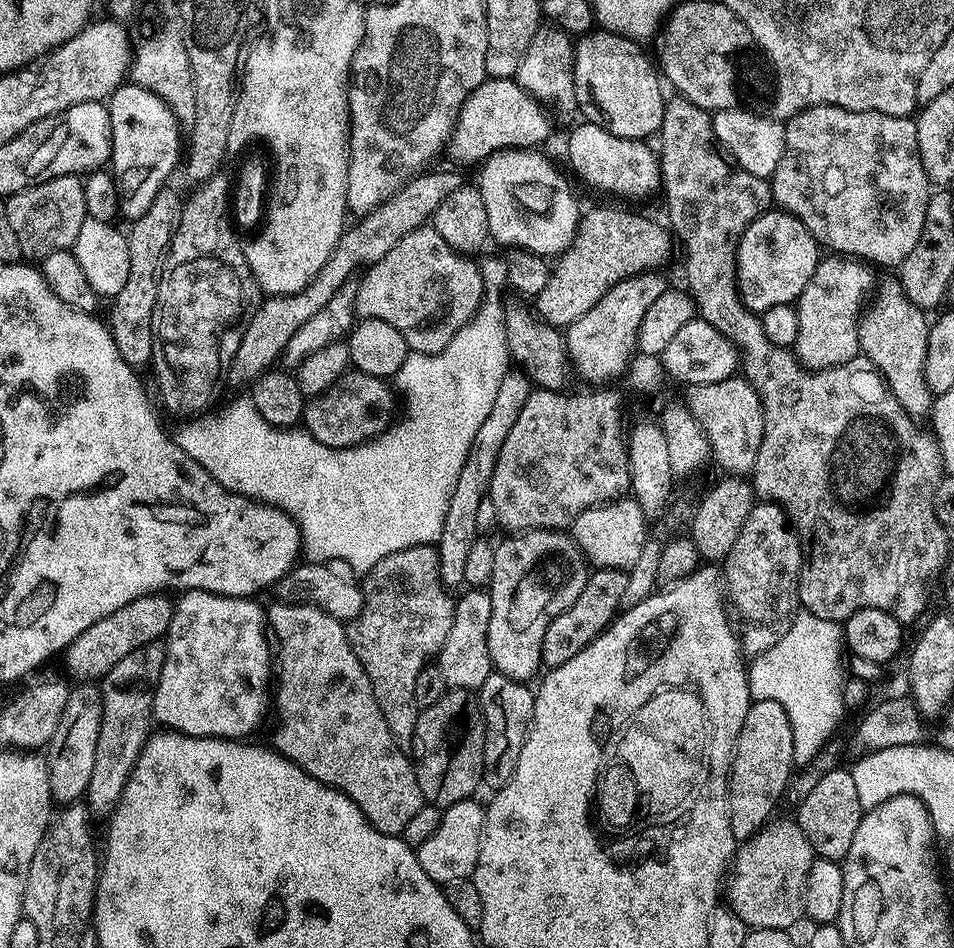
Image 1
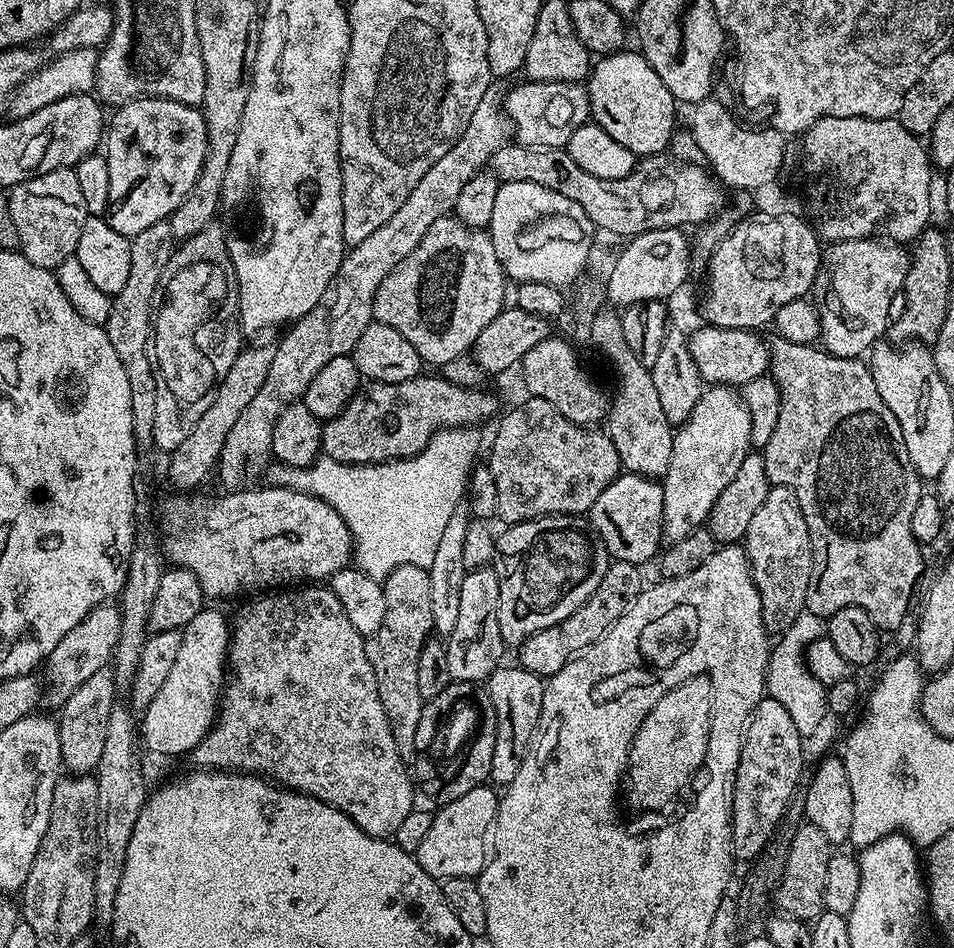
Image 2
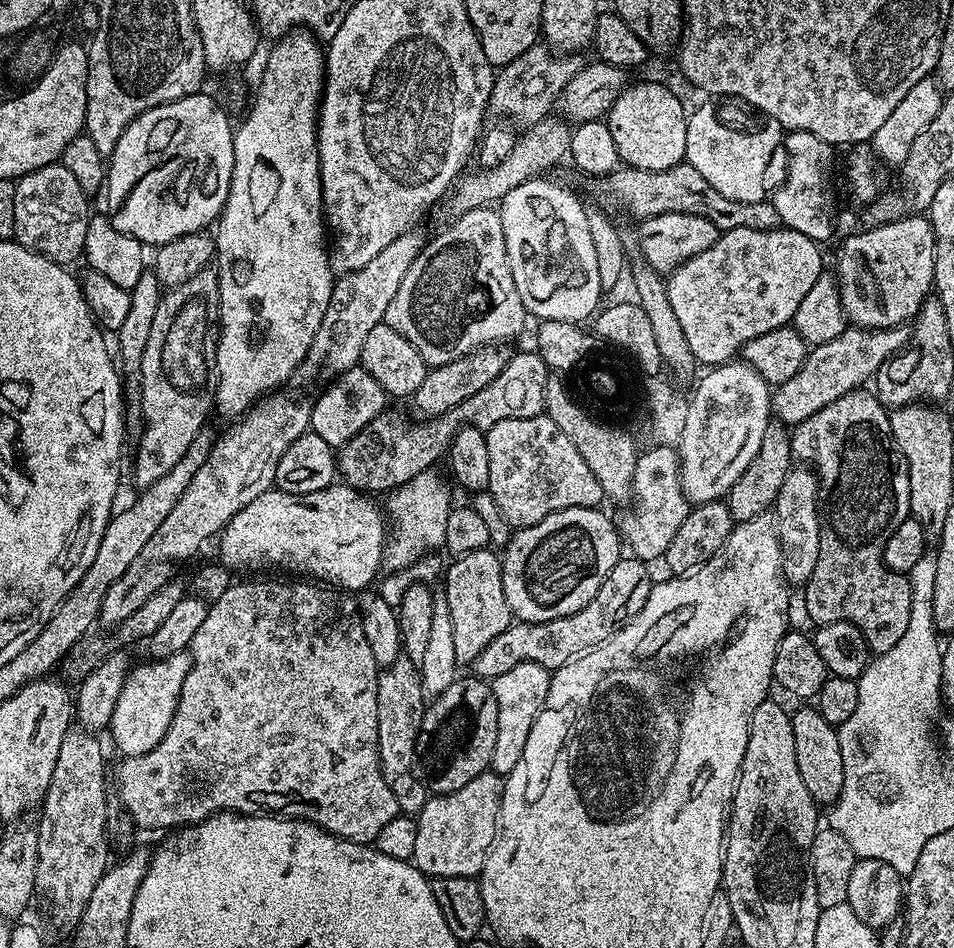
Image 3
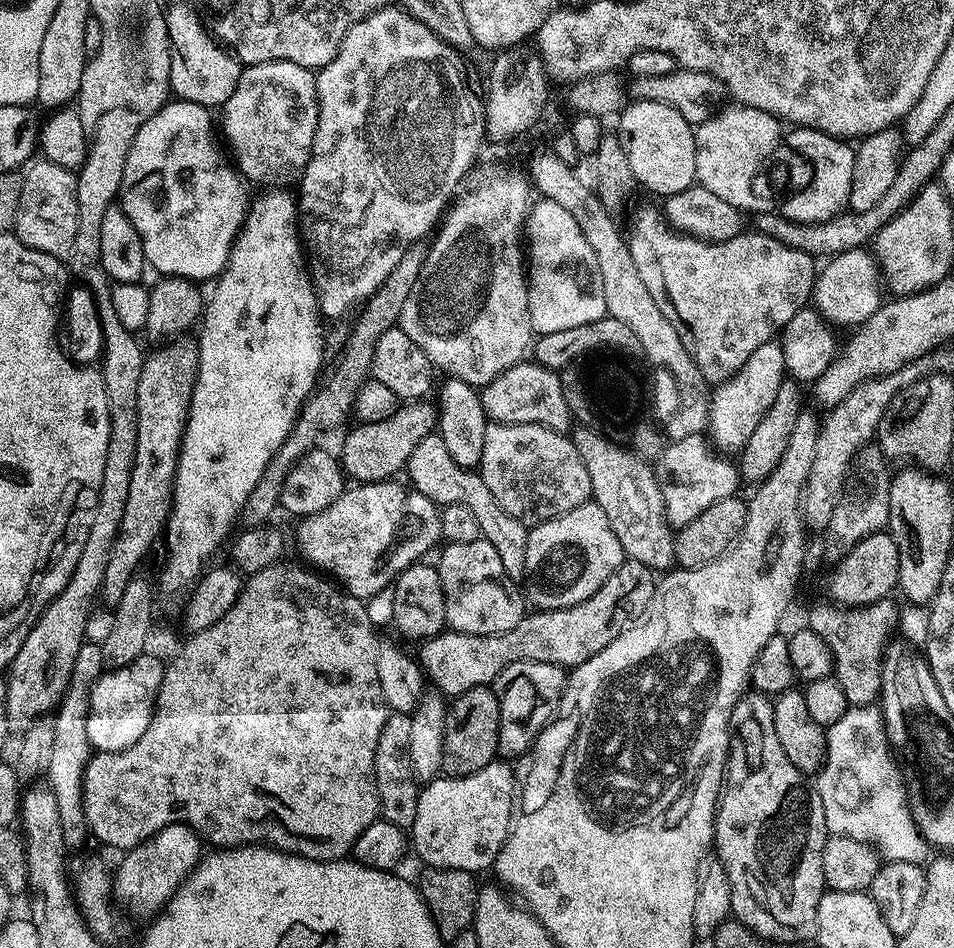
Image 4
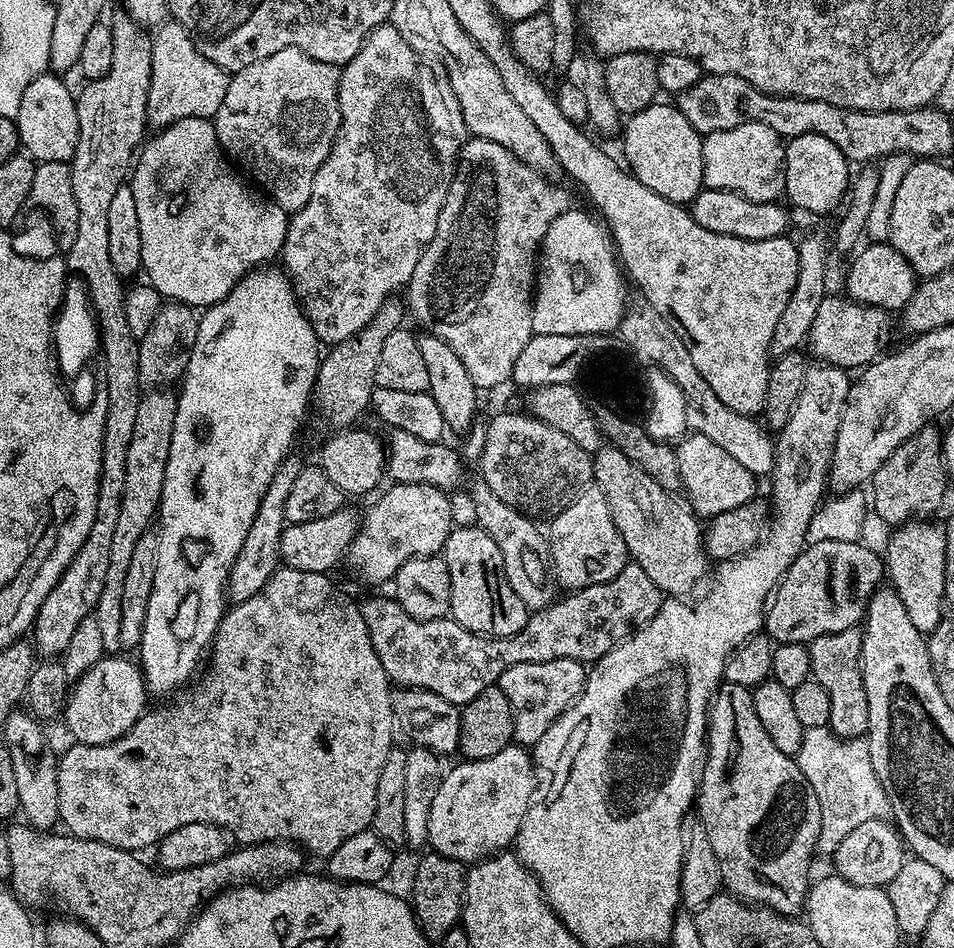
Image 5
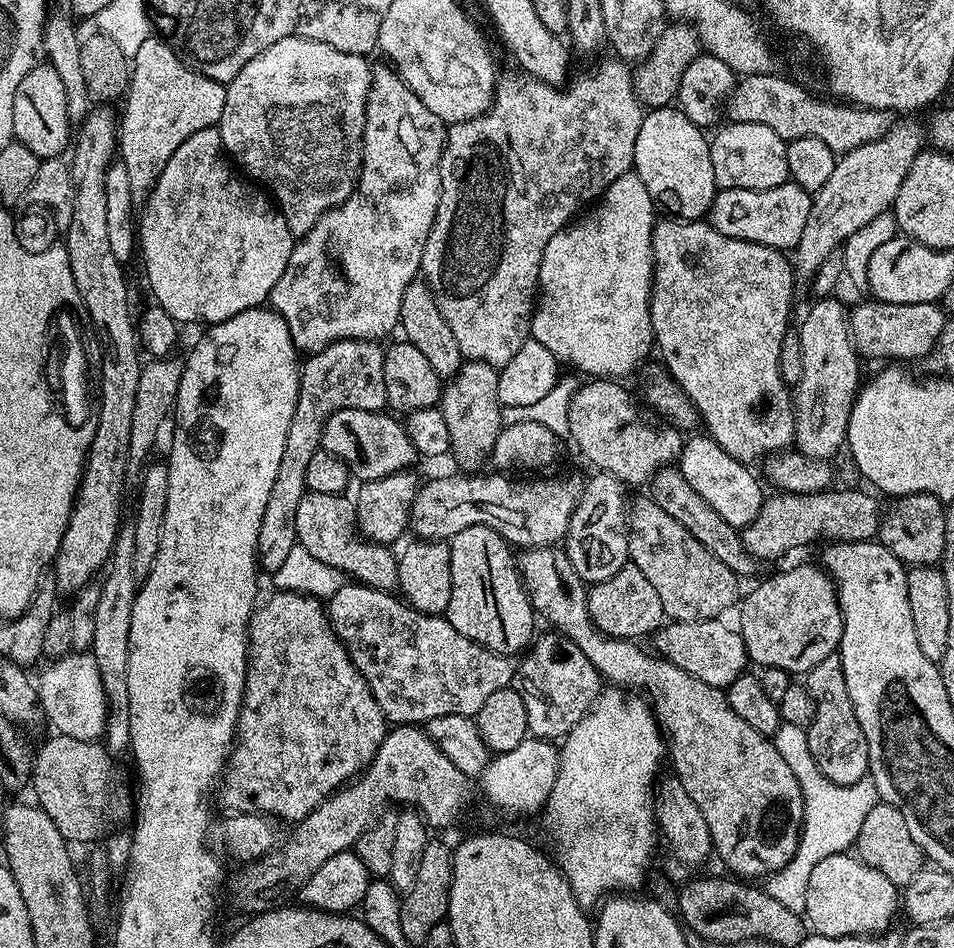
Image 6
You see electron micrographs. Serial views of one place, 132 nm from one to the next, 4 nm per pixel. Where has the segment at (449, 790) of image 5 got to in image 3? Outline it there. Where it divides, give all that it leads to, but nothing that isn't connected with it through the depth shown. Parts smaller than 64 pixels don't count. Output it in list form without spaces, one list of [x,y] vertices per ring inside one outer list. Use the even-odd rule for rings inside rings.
[[[489,770],[466,782],[462,790],[429,795],[426,806],[415,817],[418,839],[414,842],[411,863],[429,878],[479,877],[488,851],[496,842],[503,793],[504,780]]]

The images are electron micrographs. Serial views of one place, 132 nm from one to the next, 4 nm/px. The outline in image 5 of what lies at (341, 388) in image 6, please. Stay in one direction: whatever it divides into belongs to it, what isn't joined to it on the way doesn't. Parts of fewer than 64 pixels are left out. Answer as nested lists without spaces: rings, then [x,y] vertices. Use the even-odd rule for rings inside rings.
[[[296,454],[284,457],[278,466],[274,478],[270,478],[270,486],[266,486],[266,494],[262,494],[262,502],[258,506],[258,514],[254,514],[254,522],[250,526],[250,534],[246,534],[246,542],[242,542],[242,550],[238,550],[238,558],[234,558],[234,566],[228,572],[226,596],[232,604],[246,602],[246,598],[254,598],[266,582],[281,567],[280,539],[286,527],[286,498],[290,498],[290,490],[298,479],[302,461]]]

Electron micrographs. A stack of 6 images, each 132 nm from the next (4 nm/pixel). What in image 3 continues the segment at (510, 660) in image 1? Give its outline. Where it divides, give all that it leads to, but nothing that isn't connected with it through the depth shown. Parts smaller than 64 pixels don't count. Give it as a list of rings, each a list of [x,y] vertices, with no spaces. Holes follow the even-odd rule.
[[[599,507],[558,510],[534,526],[511,533],[500,565],[506,602],[517,621],[529,624],[562,618],[582,610],[598,594],[606,574],[622,559],[617,525],[600,511]]]

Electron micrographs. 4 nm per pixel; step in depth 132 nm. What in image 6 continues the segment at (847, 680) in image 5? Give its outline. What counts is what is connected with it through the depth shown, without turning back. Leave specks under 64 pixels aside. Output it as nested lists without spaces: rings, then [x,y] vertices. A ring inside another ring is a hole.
[[[839,655],[822,658],[818,666],[811,668],[806,674],[806,687],[810,698],[814,698],[816,703],[814,722],[806,731],[810,754],[818,770],[835,784],[853,784],[865,779],[869,775],[866,734],[862,734],[862,726],[858,726],[854,702],[850,702],[850,690],[846,690],[846,674],[842,674]]]

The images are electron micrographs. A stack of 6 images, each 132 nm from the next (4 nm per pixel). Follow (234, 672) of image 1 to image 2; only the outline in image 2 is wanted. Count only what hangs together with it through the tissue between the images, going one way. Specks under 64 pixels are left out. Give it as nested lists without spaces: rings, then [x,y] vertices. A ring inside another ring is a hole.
[[[212,606],[205,607],[203,612],[199,612],[182,629],[182,646],[178,649],[174,667],[166,677],[162,690],[154,694],[154,702],[150,702],[138,724],[138,732],[145,749],[148,747],[160,756],[180,756],[183,752],[184,755],[192,753],[198,742],[206,738],[206,734],[218,719],[218,709],[222,704],[229,643],[229,617],[215,612]]]

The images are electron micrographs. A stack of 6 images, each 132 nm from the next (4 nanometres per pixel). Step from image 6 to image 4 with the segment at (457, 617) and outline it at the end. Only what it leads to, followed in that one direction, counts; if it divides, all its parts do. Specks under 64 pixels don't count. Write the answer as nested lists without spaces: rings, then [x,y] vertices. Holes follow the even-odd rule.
[[[483,538],[474,542],[445,543],[438,567],[446,598],[446,624],[451,631],[493,636],[514,630],[526,615],[526,600],[517,581],[506,574],[498,550]]]

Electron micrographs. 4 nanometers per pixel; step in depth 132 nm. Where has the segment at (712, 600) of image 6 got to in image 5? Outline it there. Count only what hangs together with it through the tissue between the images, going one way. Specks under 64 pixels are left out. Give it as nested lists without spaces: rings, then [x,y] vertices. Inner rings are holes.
[[[601,446],[592,456],[592,478],[595,487],[606,494],[606,502],[610,502],[610,514],[614,518],[614,526],[618,526],[618,534],[622,534],[624,545],[631,563],[642,566],[650,577],[650,582],[660,588],[661,593],[672,598],[684,598],[700,584],[700,579],[708,572],[710,561],[704,550],[704,534],[701,521],[687,503],[675,500],[673,493],[664,489],[641,470],[626,454],[613,446]]]

